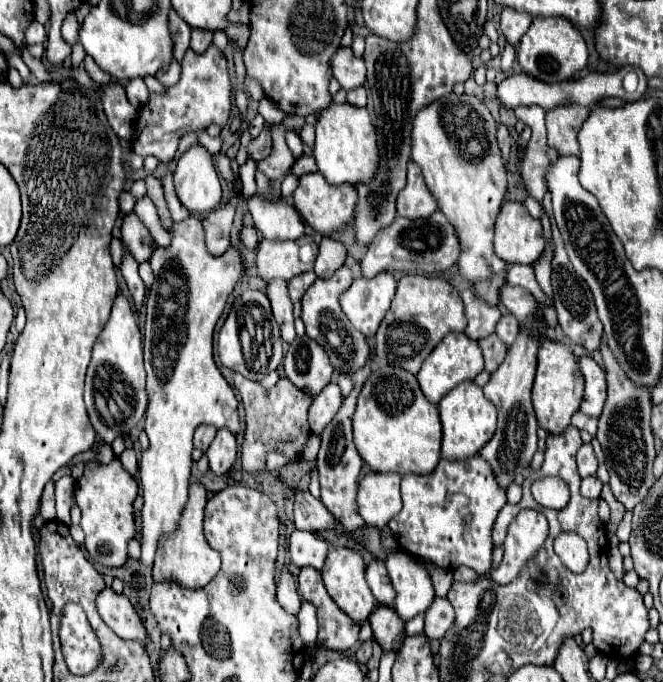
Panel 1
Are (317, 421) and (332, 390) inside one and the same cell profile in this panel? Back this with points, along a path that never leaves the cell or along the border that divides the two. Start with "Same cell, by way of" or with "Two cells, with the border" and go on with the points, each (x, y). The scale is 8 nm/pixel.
Same cell, by way of (327, 414)

